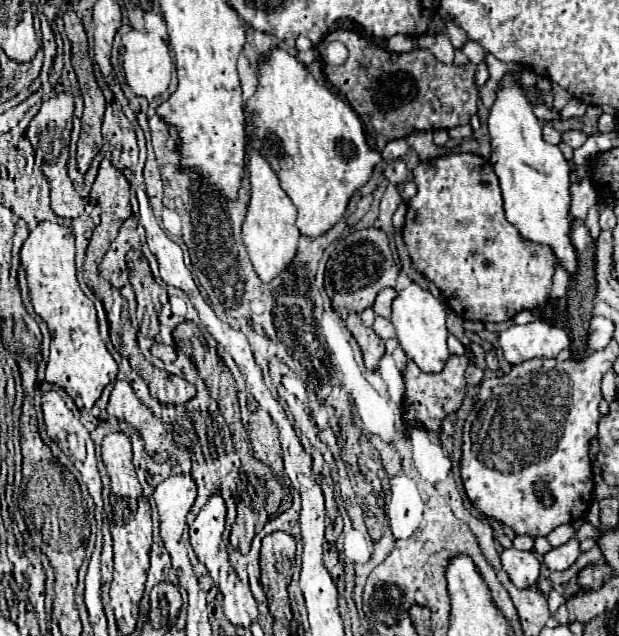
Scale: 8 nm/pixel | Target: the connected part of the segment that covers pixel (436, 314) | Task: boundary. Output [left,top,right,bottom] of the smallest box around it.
[391,283,449,373]

